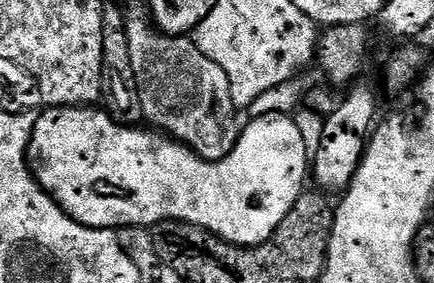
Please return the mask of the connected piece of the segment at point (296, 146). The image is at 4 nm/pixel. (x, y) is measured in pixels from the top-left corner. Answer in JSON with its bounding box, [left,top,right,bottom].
[27,106,309,246]

